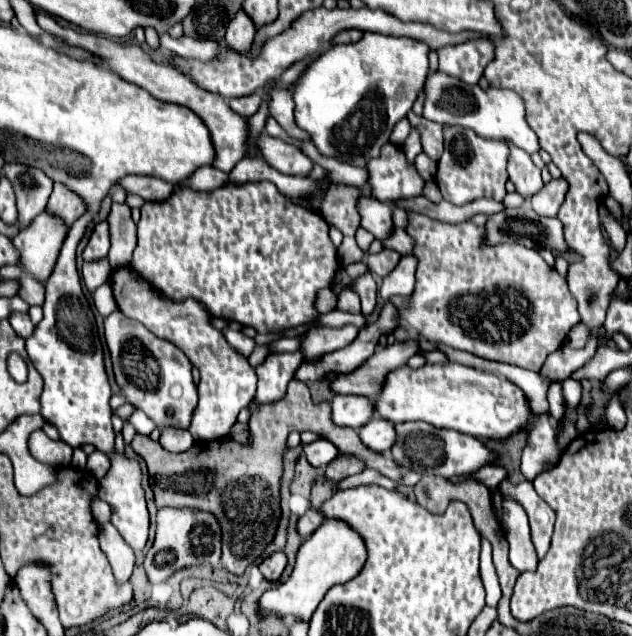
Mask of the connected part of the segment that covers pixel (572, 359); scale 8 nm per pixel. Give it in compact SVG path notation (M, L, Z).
M590 338L588 344L582 349L575 350L567 346L562 346L546 358L546 362L544 362L540 374L548 376L548 378L562 378L562 380L564 380L564 378L568 378L574 370L582 368L582 366L594 356L596 346L598 346L598 344L596 344L594 338Z

